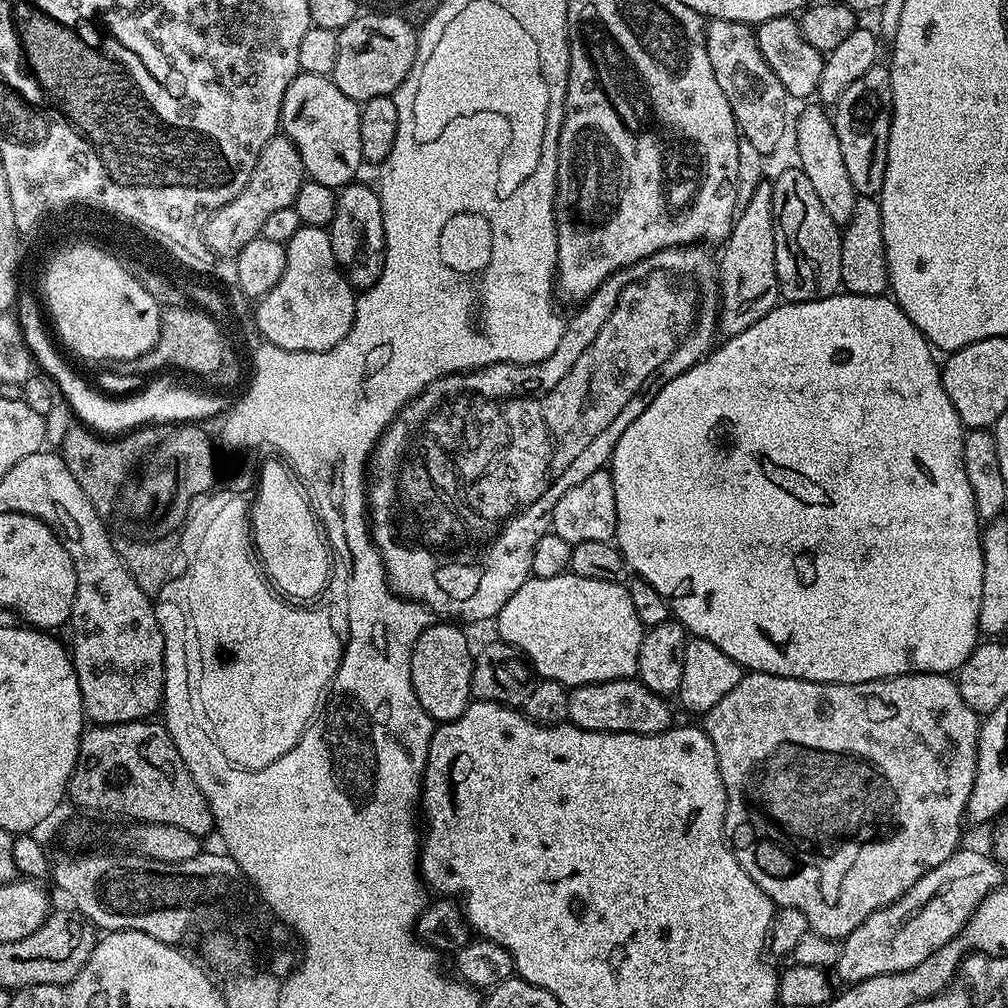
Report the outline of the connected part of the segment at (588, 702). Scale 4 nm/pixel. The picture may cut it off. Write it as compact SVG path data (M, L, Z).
M639 678L594 682L569 691L568 720L582 730L633 732L639 736L653 736L668 731L673 723L668 704L665 697L654 694Z

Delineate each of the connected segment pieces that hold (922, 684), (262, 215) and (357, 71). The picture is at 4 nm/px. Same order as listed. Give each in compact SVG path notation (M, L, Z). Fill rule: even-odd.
M749 671L747 674L741 675L738 686L734 686L734 690L730 690L730 694L726 694L726 698L722 698L722 702L718 702L718 706L703 713L702 720L704 720L702 721L703 730L710 738L710 742L714 746L714 754L718 758L722 786L726 786L724 834L732 853L736 855L738 862L746 870L746 874L750 874L750 878L754 878L754 882L758 882L758 886L762 886L762 890L772 899L773 905L780 908L802 910L802 914L806 914L808 919L809 929L819 936L824 936L827 940L843 941L844 937L849 936L855 928L862 926L862 922L866 922L866 918L870 918L870 914L874 914L879 908L885 908L887 904L893 904L899 896L906 894L906 890L910 890L910 886L914 886L914 882L921 880L934 866L942 866L942 862L946 862L946 858L953 856L961 847L960 823L965 823L968 799L976 777L976 755L978 754L978 738L982 720L974 709L966 706L966 698L962 698L960 685L951 675L943 672L910 672L906 676L891 676L885 680L871 680L861 684L819 684L789 676L775 676L769 672Z
M278 134L262 146L262 154L258 154L258 162L254 162L254 170L250 174L250 182L226 206L222 206L205 219L202 225L204 241L213 257L228 256L235 258L254 237L261 235L267 218L276 210L286 210L295 205L298 198L298 190L304 184L306 173L304 171L304 159L296 148L294 141L287 136Z
M373 14L350 22L338 33L338 58L334 58L331 74L334 86L357 102L392 96L414 66L417 39L417 29L412 29L400 14L391 19L379 19Z

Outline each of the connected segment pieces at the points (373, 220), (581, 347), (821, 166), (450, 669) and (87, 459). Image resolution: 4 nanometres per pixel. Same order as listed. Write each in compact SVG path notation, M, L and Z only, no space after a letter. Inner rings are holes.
M353 182L339 189L336 198L336 213L330 225L332 249L336 261L343 268L353 289L363 290L374 286L382 274L384 265L384 223L380 194L375 187Z
M707 247L667 248L606 278L606 282L602 282L602 286L598 286L598 290L577 307L580 309L573 314L572 320L570 316L562 334L562 342L558 342L558 350L554 350L550 358L533 364L491 364L472 372L439 376L434 383L426 385L405 408L400 409L400 413L388 424L388 429L380 435L366 465L366 495L372 542L384 563L388 587L396 595L403 596L405 600L415 600L437 617L452 622L491 621L500 613L502 606L510 602L510 594L514 594L514 590L518 590L518 586L525 584L532 576L534 546L538 546L538 538L550 531L552 511L558 498L582 482L582 478L590 478L590 474L605 467L611 461L614 446L618 438L622 438L626 426L630 426L630 422L642 414L645 403L654 399L660 385L693 368L713 347L712 339L718 336L722 315L720 278L717 261L704 248Z
M819 103L811 104L804 106L809 106L809 108L802 109L800 117L797 120L795 117L794 120L796 156L800 159L797 160L798 166L804 171L806 178L810 178L810 183L814 185L814 191L818 193L822 206L826 206L826 214L834 218L837 226L843 226L854 214L854 206L858 197L854 190L854 182L850 182L846 162L842 159L842 146L838 146L835 119L830 115L827 107Z
M433 622L429 624L412 651L412 689L418 694L418 702L432 716L433 721L447 722L456 720L468 709L472 696L473 649L468 649L468 640L464 637L463 627L452 622Z
M73 422L64 435L60 453L91 504L102 514L108 514L113 511L114 500L123 491L131 472L147 461L156 447L161 447L162 440L159 434L156 437L157 432L160 432L157 425L145 425L120 437L109 438L101 436L82 422Z

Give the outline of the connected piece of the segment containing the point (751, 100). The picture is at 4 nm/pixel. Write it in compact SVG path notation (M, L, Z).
M709 19L704 29L704 37L714 78L718 86L722 86L722 94L726 94L726 102L730 102L730 110L734 114L742 139L750 142L754 150L771 154L783 142L784 131L787 128L789 131L790 97L786 86L778 82L778 74L774 74L774 70L770 70L770 66L766 64L766 58L762 58L755 31L742 22Z

